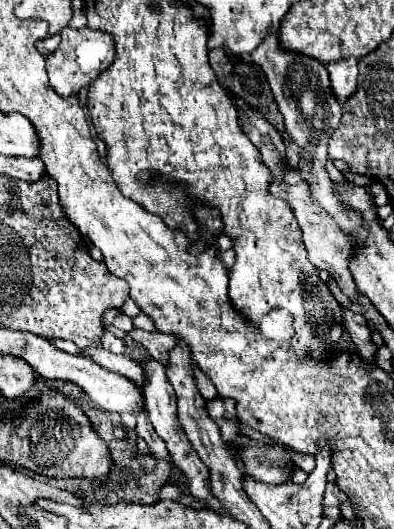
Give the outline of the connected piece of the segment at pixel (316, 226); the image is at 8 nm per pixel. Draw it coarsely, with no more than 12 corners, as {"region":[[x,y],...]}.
{"region":[[274,145],[260,147],[274,181],[290,203],[308,259],[358,299],[352,245],[320,209],[296,171],[280,175]]}

